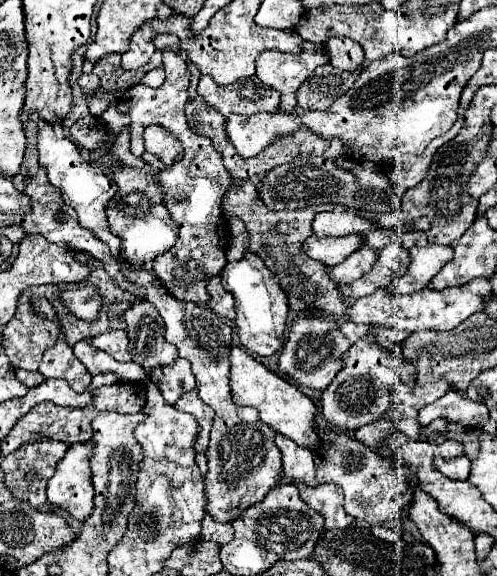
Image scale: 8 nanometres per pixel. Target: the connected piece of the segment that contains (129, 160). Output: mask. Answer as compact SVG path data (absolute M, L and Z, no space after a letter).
M129 127L117 135L113 147L111 147L111 161L113 165L129 165L129 167L143 167L145 161L143 157L135 157L129 151Z

